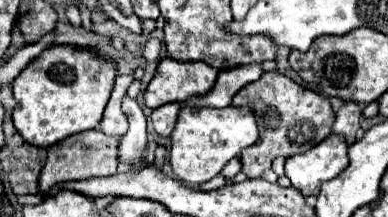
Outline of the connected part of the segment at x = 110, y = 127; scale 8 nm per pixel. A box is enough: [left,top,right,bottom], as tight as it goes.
[99,74,133,136]

